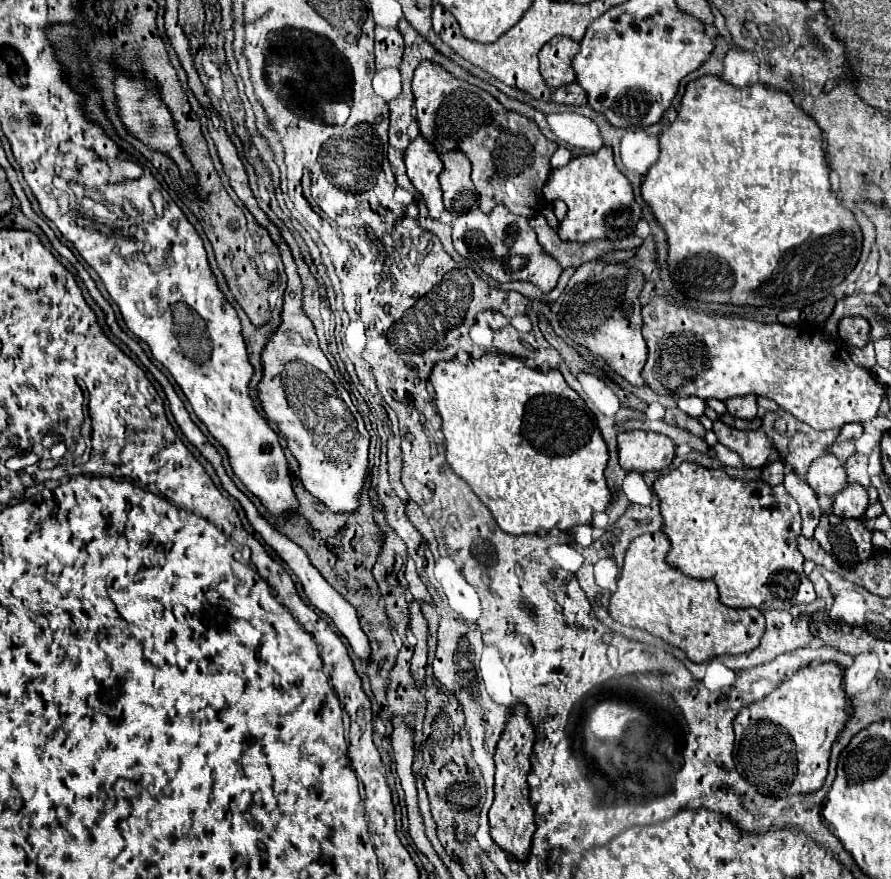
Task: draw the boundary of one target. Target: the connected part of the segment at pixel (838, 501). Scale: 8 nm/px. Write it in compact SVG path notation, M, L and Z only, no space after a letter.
M848 484L844 492L838 492L834 498L832 512L840 518L862 518L868 508L866 488L860 484Z

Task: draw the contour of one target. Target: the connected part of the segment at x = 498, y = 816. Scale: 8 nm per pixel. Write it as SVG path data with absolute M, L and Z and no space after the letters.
M516 706L510 716L506 730L496 746L496 784L494 784L494 804L488 812L490 818L490 836L492 840L506 850L512 858L524 862L528 860L534 834L534 808L528 802L528 774L530 774L530 754L534 744L534 728L526 716L524 706Z

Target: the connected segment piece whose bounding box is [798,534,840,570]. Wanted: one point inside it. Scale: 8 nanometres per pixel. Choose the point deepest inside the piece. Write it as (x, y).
(810, 549)

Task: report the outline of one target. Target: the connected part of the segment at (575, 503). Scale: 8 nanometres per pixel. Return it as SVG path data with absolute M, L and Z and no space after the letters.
M484 354L470 358L466 364L456 358L438 362L428 380L434 386L436 410L444 422L442 432L450 468L476 492L506 534L522 536L554 528L568 532L574 526L592 524L592 516L604 512L610 502L604 478L608 450L592 412L558 370L540 372L528 368L520 358Z

